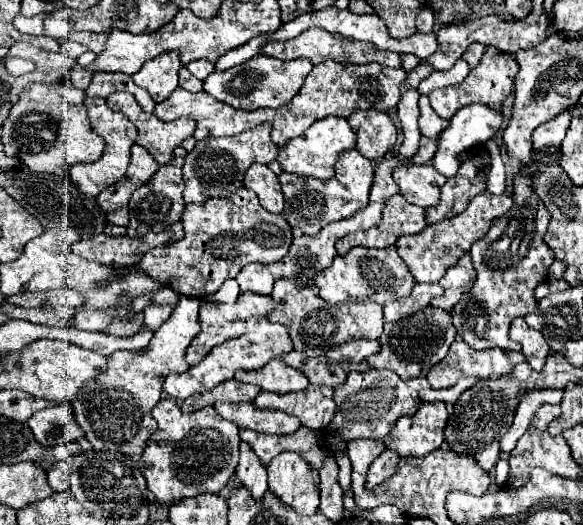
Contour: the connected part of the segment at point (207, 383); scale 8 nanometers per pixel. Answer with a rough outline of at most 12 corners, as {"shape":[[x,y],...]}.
{"shape":[[250,317],[240,339],[214,347],[186,373],[168,375],[178,403],[290,353],[288,327]]}

